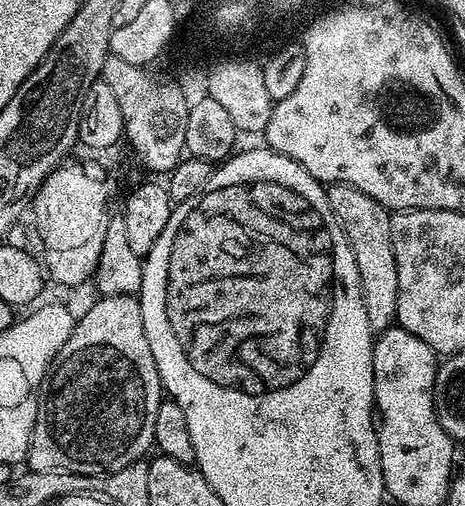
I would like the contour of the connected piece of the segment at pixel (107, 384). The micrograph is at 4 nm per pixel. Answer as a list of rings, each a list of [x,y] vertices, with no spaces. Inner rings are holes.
[[[100,296],[97,304],[92,304],[84,312],[84,317],[77,319],[72,325],[70,338],[56,351],[52,366],[44,378],[43,384],[38,389],[38,411],[36,422],[31,425],[32,441],[28,447],[26,464],[33,472],[77,472],[80,476],[99,478],[109,472],[117,472],[130,466],[136,460],[144,460],[154,448],[154,417],[158,414],[158,406],[162,399],[162,385],[160,375],[154,362],[154,354],[150,354],[150,342],[146,338],[146,330],[142,326],[142,310],[139,299],[131,296]]]

